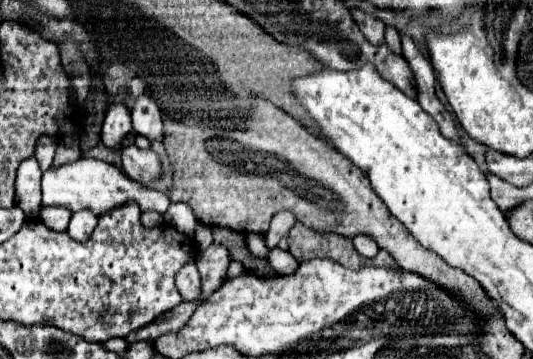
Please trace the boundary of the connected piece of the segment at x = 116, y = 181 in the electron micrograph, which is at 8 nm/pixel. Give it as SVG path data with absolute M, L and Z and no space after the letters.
M78 158L60 168L50 168L42 176L42 208L64 206L72 212L86 208L86 210L94 212L96 216L102 216L102 214L106 214L122 204L130 204L130 202L136 202L140 212L156 210L156 212L164 214L170 206L170 200L166 194L152 190L152 188L138 186L138 182L132 182L130 178L126 178L116 166L102 162L102 160L94 160L94 158Z

